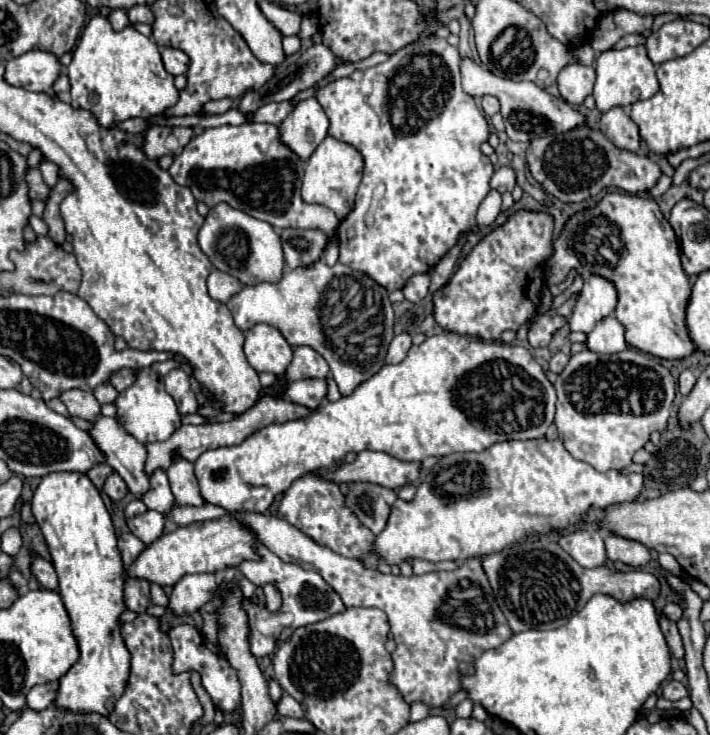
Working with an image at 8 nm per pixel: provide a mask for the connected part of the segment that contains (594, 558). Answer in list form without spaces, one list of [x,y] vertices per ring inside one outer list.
[[[598,530],[568,532],[558,538],[558,544],[584,568],[598,568],[606,564],[606,548]]]

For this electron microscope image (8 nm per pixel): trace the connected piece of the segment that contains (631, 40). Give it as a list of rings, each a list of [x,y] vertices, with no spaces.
[[[631,34],[624,36],[613,48],[620,50],[625,47],[644,45],[645,43],[646,38],[642,34]]]

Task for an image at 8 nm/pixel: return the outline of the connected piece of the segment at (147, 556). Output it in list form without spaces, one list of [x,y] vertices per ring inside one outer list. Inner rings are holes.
[[[230,516],[202,524],[180,526],[146,546],[140,556],[126,568],[126,578],[146,578],[150,584],[158,584],[162,588],[174,586],[186,574],[220,572],[228,566],[238,566],[242,560],[258,558],[254,552],[256,544],[258,542],[252,530]]]

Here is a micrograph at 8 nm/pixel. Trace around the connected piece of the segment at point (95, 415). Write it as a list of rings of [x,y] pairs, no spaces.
[[[68,390],[64,394],[60,394],[60,400],[66,404],[68,414],[72,418],[82,418],[88,422],[96,422],[102,414],[100,414],[100,404],[98,400],[84,390]]]

